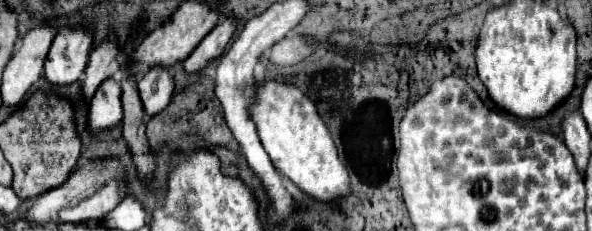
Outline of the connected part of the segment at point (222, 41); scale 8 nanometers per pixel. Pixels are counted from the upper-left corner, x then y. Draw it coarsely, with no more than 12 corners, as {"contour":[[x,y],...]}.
{"contour":[[224,19],[184,61],[184,73],[196,75],[224,53],[236,31]]}

